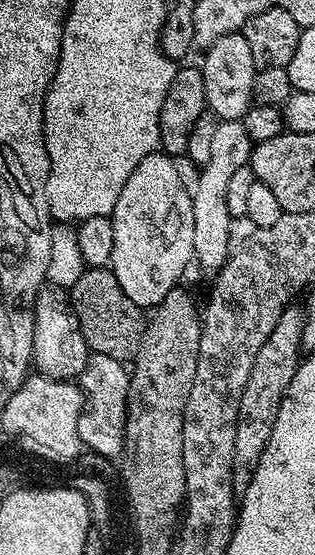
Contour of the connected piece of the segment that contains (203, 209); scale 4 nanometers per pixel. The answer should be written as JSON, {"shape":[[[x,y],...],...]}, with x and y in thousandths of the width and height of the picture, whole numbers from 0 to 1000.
{"shape":[[[702,216],[679,234],[679,250],[670,258],[663,290],[632,305],[635,319],[622,324],[622,339],[606,341],[610,369],[616,371],[616,450],[610,452],[619,474],[663,494],[683,494],[724,470],[743,441],[730,436],[730,414],[740,393],[717,364],[727,346],[727,326],[743,312],[794,295],[806,252],[781,238],[771,216]]]}

